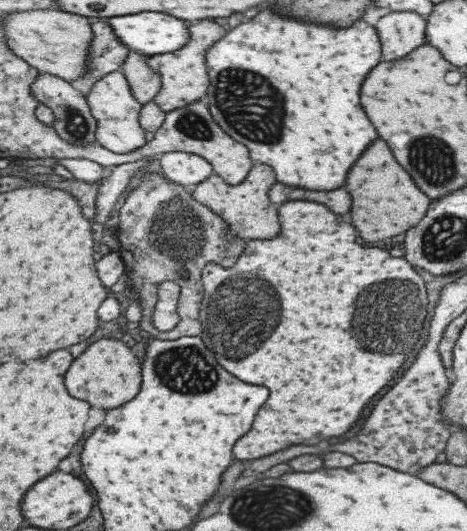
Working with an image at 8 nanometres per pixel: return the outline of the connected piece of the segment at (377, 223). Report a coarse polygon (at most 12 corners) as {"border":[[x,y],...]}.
{"border":[[381,139],[351,165],[349,221],[369,243],[407,231],[429,199]]}

